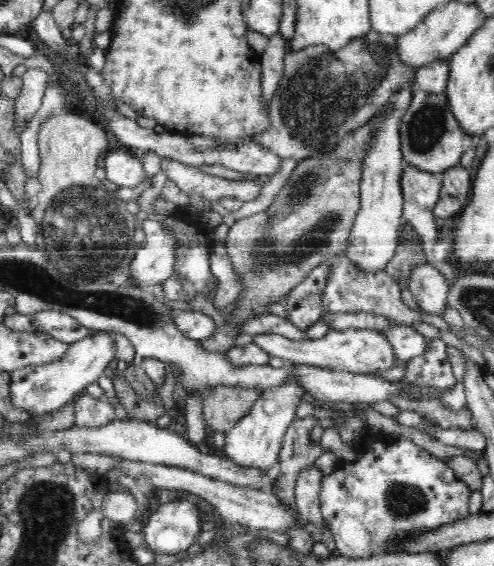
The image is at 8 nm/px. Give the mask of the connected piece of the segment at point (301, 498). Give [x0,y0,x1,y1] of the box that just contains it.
[295,466,324,526]

